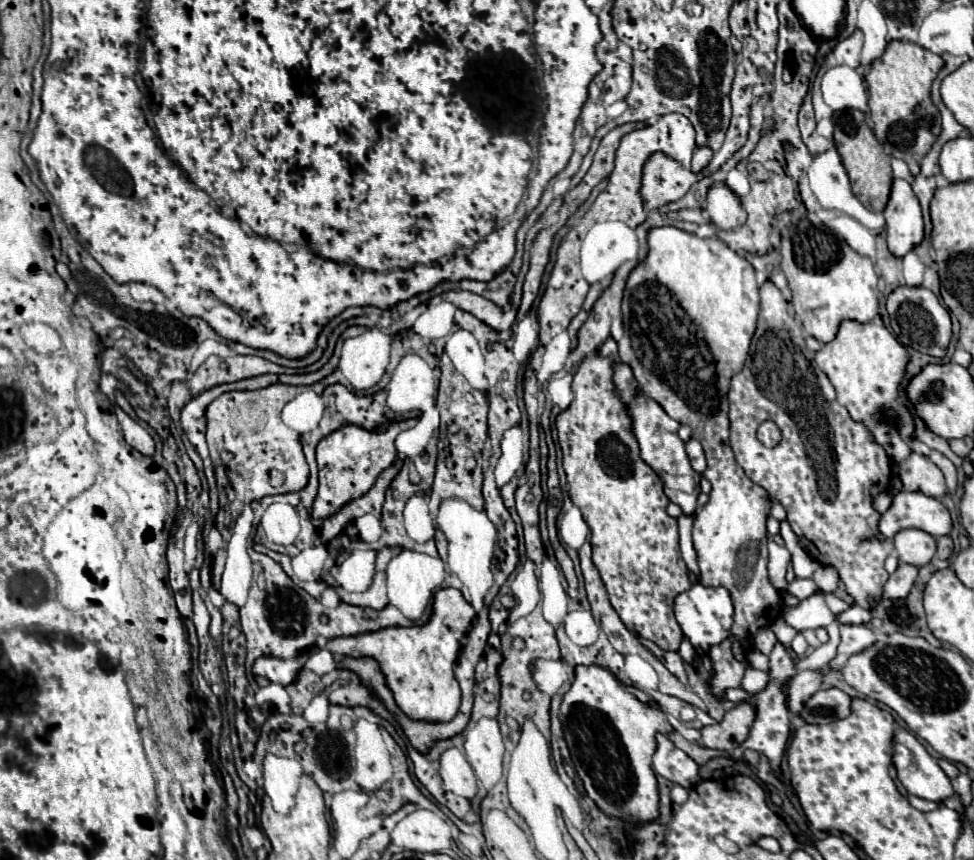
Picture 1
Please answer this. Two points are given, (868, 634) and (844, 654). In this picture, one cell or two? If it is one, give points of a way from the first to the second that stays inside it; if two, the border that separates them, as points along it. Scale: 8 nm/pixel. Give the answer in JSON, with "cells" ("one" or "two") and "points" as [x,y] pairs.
{"cells":"one","points":[[856,645]]}

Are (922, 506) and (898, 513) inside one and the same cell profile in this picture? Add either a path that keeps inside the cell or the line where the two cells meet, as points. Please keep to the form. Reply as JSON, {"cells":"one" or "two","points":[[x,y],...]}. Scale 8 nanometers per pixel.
{"cells":"one","points":[[904,496]]}

